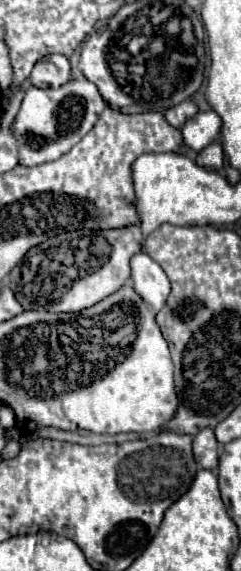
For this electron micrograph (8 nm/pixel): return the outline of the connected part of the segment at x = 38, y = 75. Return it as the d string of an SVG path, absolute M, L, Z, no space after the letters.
M49 55L35 63L29 81L35 87L61 87L69 81L71 65L65 55Z

